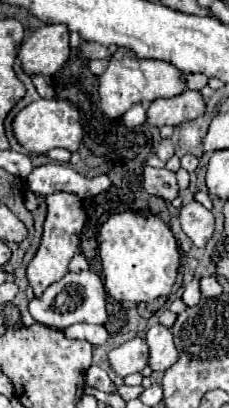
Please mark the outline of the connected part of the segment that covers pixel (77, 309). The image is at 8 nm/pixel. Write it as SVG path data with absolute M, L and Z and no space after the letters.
M83 270L77 274L67 272L59 282L51 284L39 298L33 298L29 302L29 312L35 318L35 322L39 322L41 326L51 330L65 330L77 322L105 324L107 320L105 306L107 306L107 294L101 278L91 270Z

